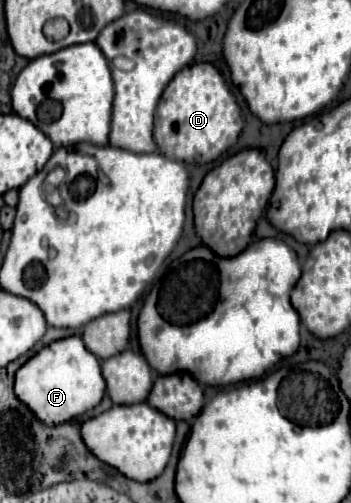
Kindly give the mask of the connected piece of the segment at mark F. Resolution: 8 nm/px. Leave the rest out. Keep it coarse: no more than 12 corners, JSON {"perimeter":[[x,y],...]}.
{"perimeter":[[80,336],[44,346],[16,396],[48,426],[104,396],[100,360]]}

